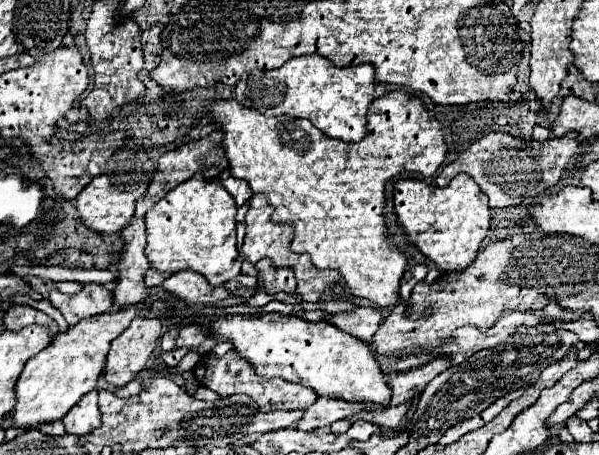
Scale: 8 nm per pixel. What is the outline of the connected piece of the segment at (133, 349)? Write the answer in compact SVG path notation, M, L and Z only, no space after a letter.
M135 318L131 326L113 340L107 356L105 378L117 388L129 384L145 366L161 336L161 320Z

